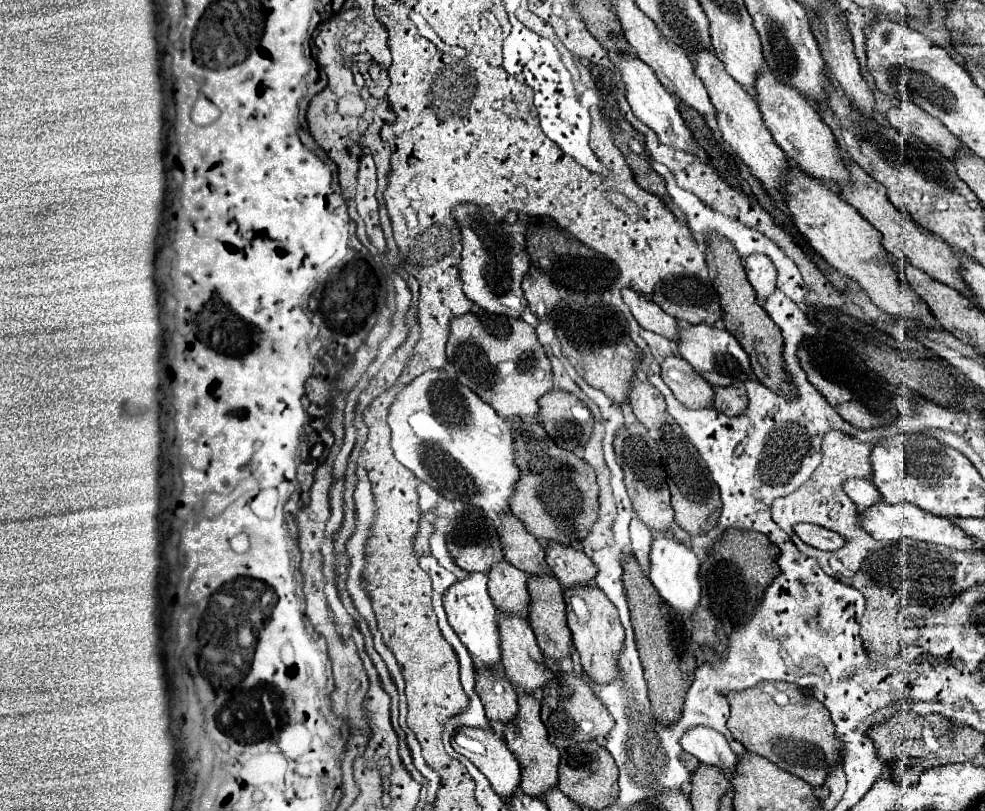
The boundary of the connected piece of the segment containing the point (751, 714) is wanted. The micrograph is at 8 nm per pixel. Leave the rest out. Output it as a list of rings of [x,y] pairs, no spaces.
[[[758,682],[756,686],[740,692],[728,692],[728,706],[730,706],[730,718],[728,718],[728,730],[732,732],[734,740],[738,740],[748,752],[754,752],[758,756],[764,756],[778,768],[802,778],[810,786],[824,784],[828,772],[838,762],[840,754],[840,742],[836,742],[834,736],[834,724],[830,722],[828,710],[816,702],[808,690],[802,690],[796,684],[788,682]]]

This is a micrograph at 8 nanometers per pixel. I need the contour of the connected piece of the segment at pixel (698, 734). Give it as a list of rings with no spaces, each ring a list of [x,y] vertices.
[[[708,726],[688,728],[680,738],[680,746],[688,754],[696,756],[700,762],[726,770],[726,774],[732,774],[736,770],[738,756],[730,750],[726,738],[714,728]]]

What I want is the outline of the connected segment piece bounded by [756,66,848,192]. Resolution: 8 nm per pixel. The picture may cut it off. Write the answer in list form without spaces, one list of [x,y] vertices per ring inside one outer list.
[[[764,66],[756,76],[756,96],[758,96],[758,106],[762,112],[764,126],[772,132],[774,142],[784,150],[784,154],[792,162],[796,162],[800,170],[804,170],[812,178],[822,180],[828,188],[838,192],[838,184],[848,182],[848,172],[846,166],[842,164],[842,154],[834,144],[836,140],[828,130],[828,126],[820,120],[816,108],[808,104],[808,100],[804,100],[798,90],[776,80],[768,70],[768,66]]]

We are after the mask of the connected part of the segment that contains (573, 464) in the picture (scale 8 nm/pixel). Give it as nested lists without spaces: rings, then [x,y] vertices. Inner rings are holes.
[[[520,422],[512,430],[512,436],[516,466],[520,468],[520,478],[508,498],[512,514],[526,524],[526,530],[536,536],[542,546],[550,540],[576,544],[586,538],[598,518],[598,484],[592,466],[574,452],[558,448],[540,422]]]

